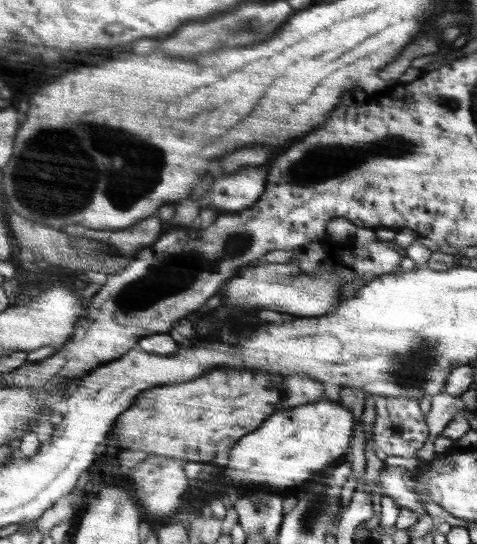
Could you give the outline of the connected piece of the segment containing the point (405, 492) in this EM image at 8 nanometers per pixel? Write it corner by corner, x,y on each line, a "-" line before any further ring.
391,466
382,470
382,476
380,476
382,479
381,495
391,497
401,508
414,511
418,518
424,517
427,512
418,501
414,490
404,485
404,478
402,478
404,471
407,469
402,466

